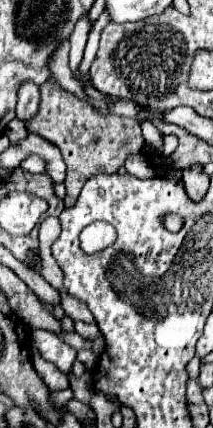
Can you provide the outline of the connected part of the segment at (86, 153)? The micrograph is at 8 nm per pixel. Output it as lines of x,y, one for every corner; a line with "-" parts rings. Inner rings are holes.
47,80
41,86
41,102
35,118
25,122
27,132
39,134
41,138
49,140
61,150
61,156
67,164
67,196
65,206
75,206
83,184
95,174
115,174
125,158
127,152
141,152
143,150
143,136
139,122
133,118
123,116
103,116
87,102
77,100
73,94
63,90
55,80

